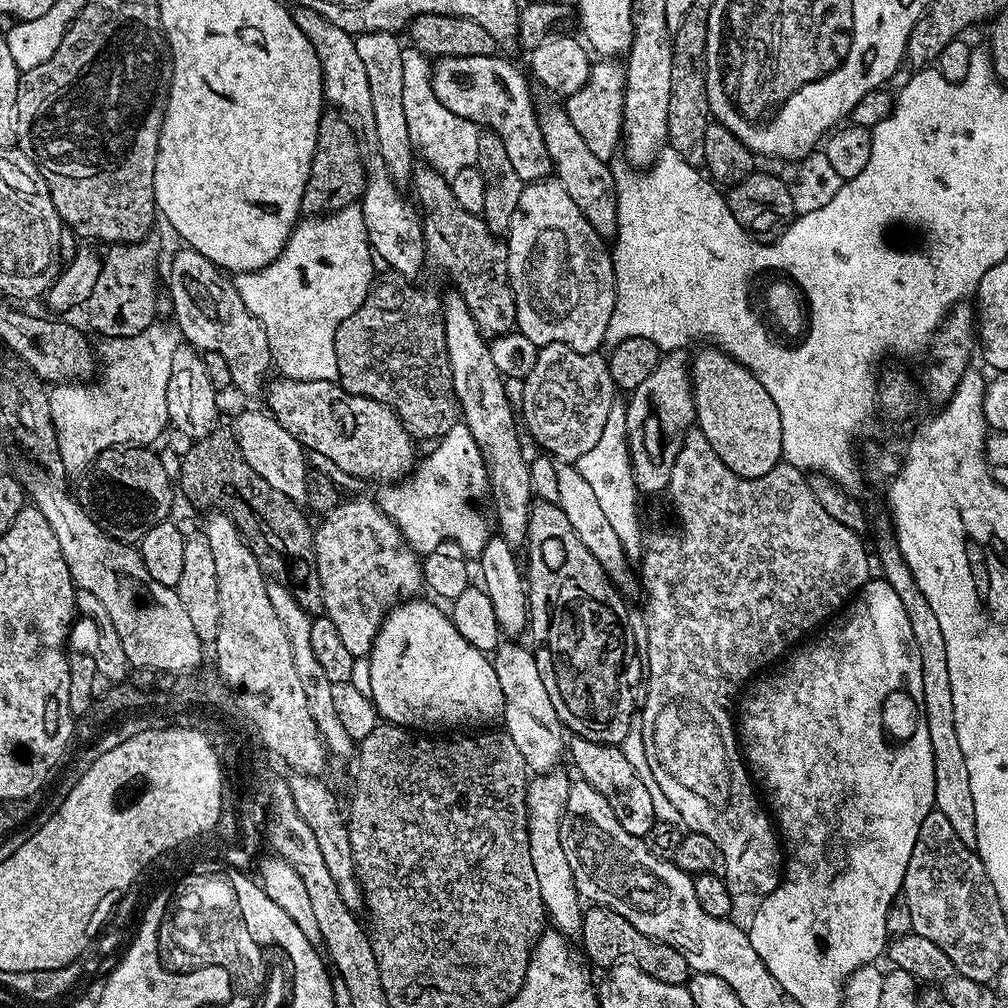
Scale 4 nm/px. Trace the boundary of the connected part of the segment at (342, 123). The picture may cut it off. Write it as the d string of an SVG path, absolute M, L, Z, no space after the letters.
M335 110L321 112L318 122L318 138L314 146L314 158L310 166L310 178L304 187L302 206L300 207L301 213L305 217L326 216L329 212L337 212L346 206L357 203L364 195L364 185L368 183L368 174L362 156L360 160L360 143L362 143L361 137L346 116L340 115Z

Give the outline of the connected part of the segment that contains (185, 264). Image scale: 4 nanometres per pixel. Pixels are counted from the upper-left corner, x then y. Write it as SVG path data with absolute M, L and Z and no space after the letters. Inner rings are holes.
M181 247L181 252L168 268L166 296L172 300L172 313L179 335L201 353L217 352L230 365L230 378L235 391L248 396L261 395L270 369L272 351L262 322L246 308L233 281L193 248ZM176 318L176 320L175 320Z

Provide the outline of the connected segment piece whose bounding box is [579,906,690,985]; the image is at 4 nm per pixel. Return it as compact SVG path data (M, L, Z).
M588 906L583 909L583 914L579 939L584 940L585 954L600 967L600 970L607 970L613 964L621 962L636 964L646 974L658 978L658 982L687 985L690 969L684 955L674 950L674 946L650 939L634 926L630 926L630 922L626 922L626 918L622 918L622 914L618 914L613 908Z

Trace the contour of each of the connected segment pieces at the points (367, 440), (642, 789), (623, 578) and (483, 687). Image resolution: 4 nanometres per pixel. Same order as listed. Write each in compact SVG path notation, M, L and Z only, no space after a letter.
M272 378L266 384L267 411L309 453L330 458L339 469L359 480L399 482L418 463L414 437L385 404L350 394L334 380Z
M573 739L570 744L570 756L576 763L579 779L586 781L614 810L618 822L622 822L622 828L639 836L647 837L648 831L656 825L654 814L654 805L651 801L653 789L649 784L644 782L638 774L635 773L634 767L630 766L626 760L626 755L620 746L615 744L599 744L589 740Z
M560 462L556 465L558 474L559 495L557 504L566 514L566 518L570 518L570 526L574 526L574 534L578 534L578 538L582 538L586 550L590 550L590 554L598 559L599 565L606 570L606 574L613 580L613 583L620 586L622 582L628 584L632 580L630 574L630 559L627 556L623 544L618 538L618 534L612 527L612 523L608 520L608 516L604 513L600 500L596 497L593 487L586 482L579 470L576 469L575 463Z
M405 599L388 611L367 657L377 713L389 724L413 730L484 730L495 725L504 714L495 663L462 638L439 603L420 599Z

